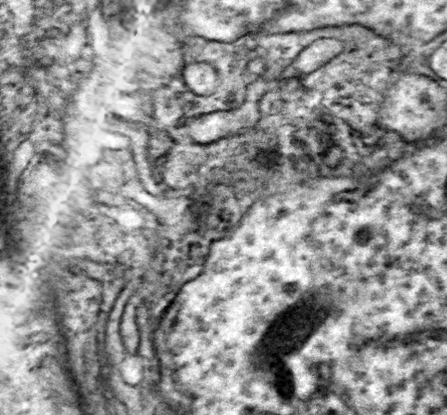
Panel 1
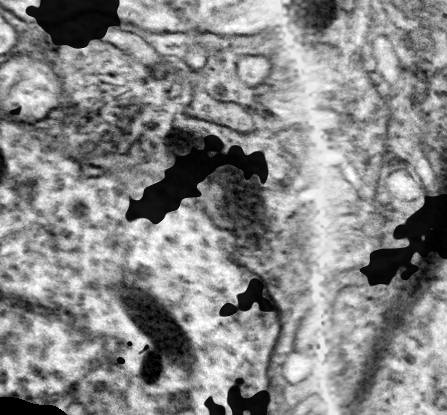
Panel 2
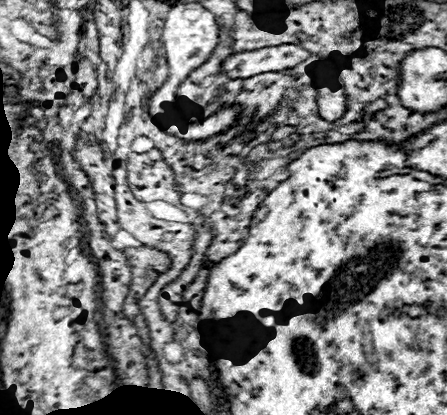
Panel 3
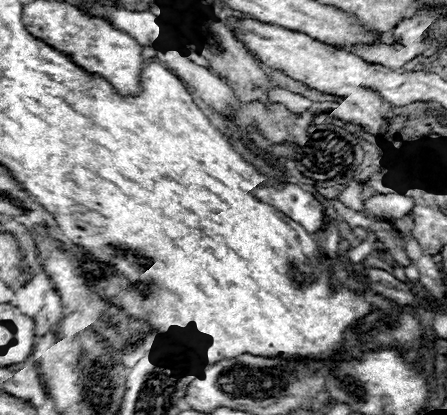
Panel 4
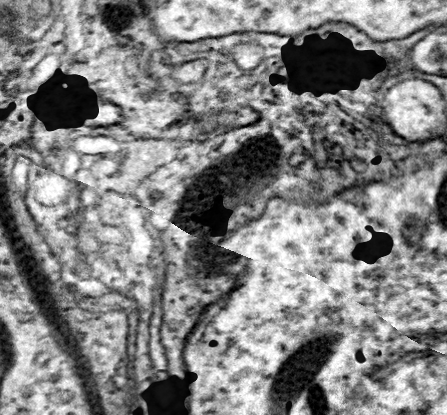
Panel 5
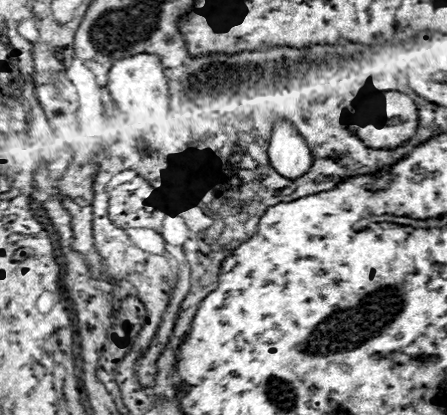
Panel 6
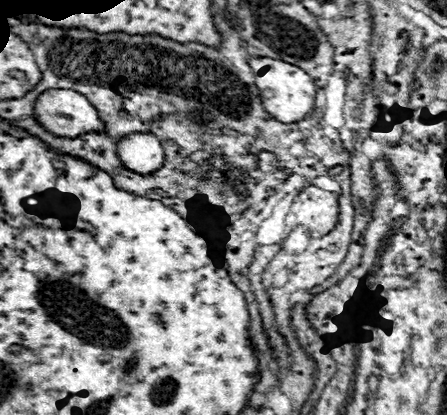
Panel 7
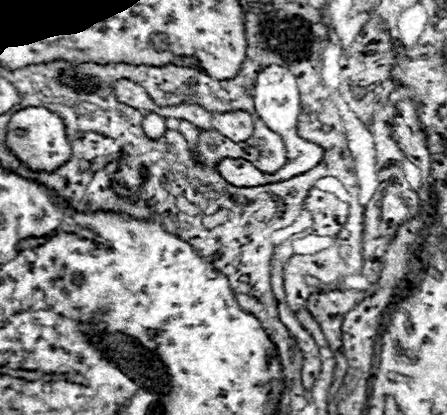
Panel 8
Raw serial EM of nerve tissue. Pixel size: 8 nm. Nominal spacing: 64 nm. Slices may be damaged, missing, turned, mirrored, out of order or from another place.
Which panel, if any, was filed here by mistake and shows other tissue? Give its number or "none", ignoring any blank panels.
4

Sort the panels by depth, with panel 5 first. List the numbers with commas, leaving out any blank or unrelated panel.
5, 2, 1, 8, 3, 6, 7

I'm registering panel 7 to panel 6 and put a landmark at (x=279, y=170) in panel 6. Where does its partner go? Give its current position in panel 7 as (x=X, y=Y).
(x=154, y=170)

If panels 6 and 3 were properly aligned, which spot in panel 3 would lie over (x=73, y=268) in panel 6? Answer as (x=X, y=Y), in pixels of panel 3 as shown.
(x=102, y=231)

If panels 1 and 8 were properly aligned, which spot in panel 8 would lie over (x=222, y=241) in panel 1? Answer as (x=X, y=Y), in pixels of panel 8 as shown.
(x=219, y=279)

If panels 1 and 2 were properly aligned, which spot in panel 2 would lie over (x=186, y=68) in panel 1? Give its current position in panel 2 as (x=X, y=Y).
(x=267, y=61)

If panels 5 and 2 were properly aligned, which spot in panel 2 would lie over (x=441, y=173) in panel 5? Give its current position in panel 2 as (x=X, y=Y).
(x=2, y=149)

